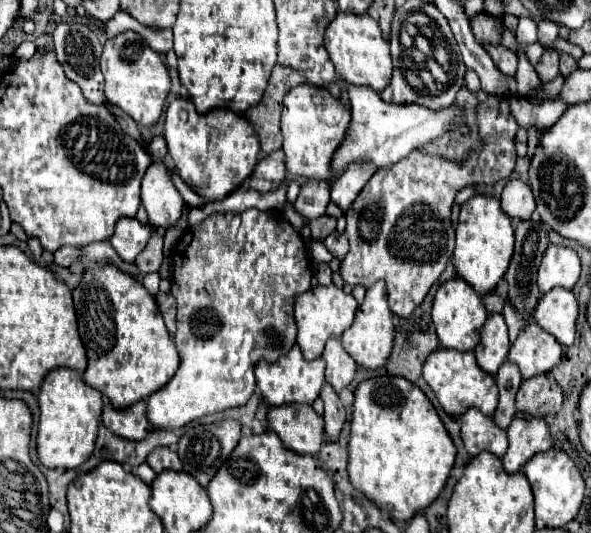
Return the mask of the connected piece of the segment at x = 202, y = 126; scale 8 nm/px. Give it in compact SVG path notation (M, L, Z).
M176 98L166 110L166 132L168 154L172 156L180 178L206 202L224 200L232 194L258 164L260 142L250 122L230 110L212 110L208 114L196 112L192 100Z

